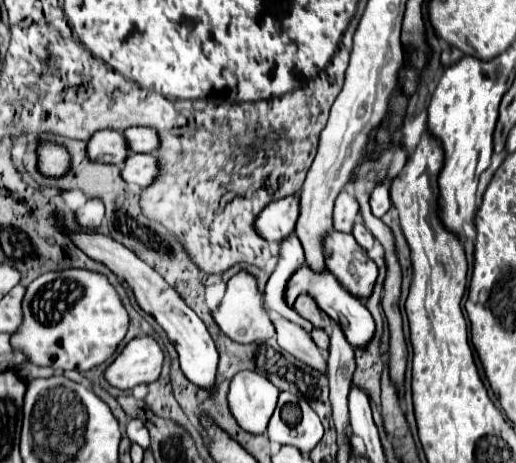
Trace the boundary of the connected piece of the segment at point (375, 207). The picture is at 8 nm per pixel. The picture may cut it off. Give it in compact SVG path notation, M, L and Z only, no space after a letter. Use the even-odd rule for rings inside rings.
M381 184L381 186L377 186L375 192L371 194L371 212L373 212L377 218L381 218L381 216L385 216L385 214L389 212L389 208L391 208L389 188Z

